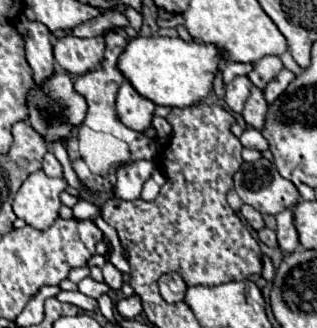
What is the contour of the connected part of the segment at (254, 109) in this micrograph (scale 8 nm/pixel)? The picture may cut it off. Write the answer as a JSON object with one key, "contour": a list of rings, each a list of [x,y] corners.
{"contour":[[[253,86],[253,88],[251,88],[251,96],[247,98],[245,108],[243,108],[241,114],[243,114],[243,118],[245,118],[245,122],[247,122],[249,126],[261,130],[263,124],[265,124],[267,108],[269,108],[269,104],[267,104],[265,98],[263,98],[263,90],[259,90],[257,86]]]}

